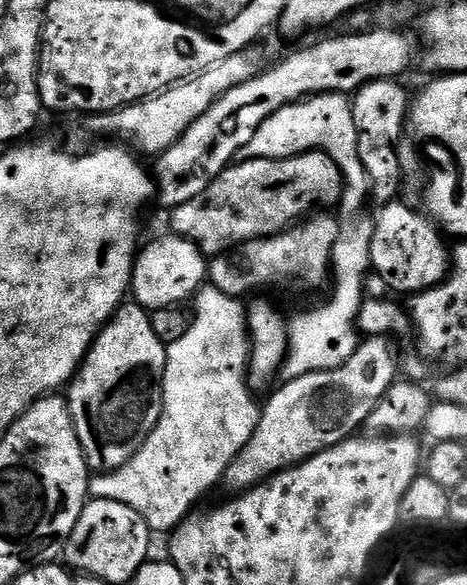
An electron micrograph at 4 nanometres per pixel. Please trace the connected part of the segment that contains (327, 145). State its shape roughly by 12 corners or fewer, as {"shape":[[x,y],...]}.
{"shape":[[340,92],[291,102],[239,157],[331,154],[344,168],[357,128]]}

